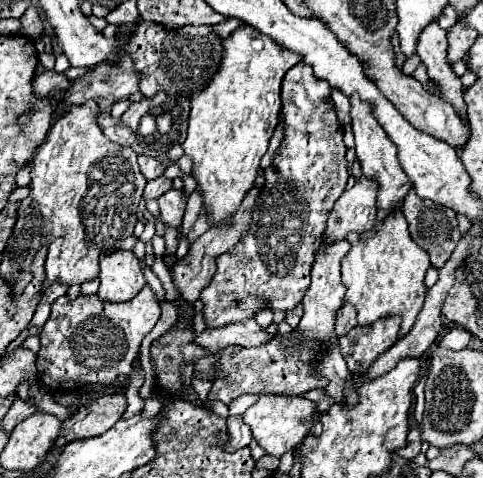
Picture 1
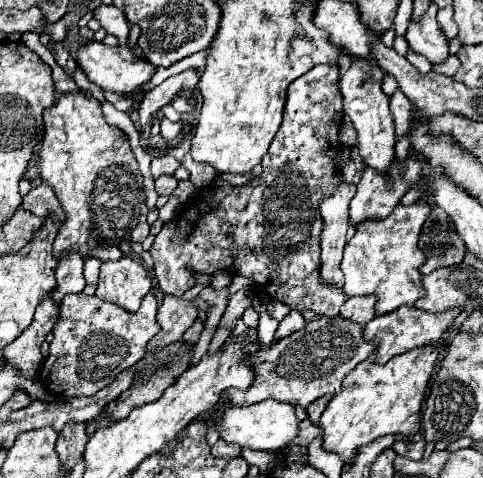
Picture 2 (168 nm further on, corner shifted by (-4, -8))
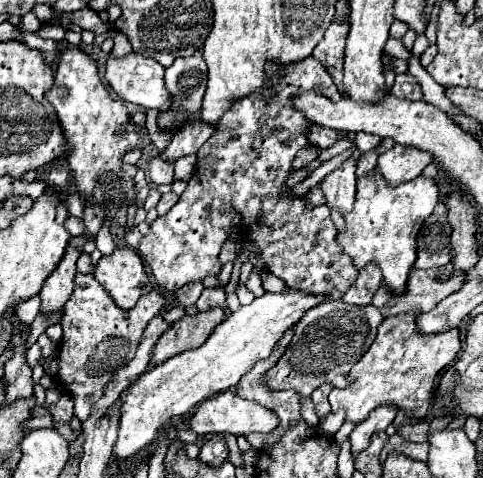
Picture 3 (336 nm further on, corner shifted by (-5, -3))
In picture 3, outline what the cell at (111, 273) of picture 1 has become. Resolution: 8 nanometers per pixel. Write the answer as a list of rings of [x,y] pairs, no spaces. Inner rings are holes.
[[[129,247],[115,249],[111,255],[103,255],[93,275],[121,309],[135,307],[137,299],[153,289],[143,261]]]

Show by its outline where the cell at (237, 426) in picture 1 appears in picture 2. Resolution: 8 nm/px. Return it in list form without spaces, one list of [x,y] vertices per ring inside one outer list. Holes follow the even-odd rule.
[[[222,438],[212,446],[212,454],[214,454],[216,458],[224,458],[224,460],[238,458],[240,452],[242,452],[240,446],[236,446],[236,444],[226,444]]]

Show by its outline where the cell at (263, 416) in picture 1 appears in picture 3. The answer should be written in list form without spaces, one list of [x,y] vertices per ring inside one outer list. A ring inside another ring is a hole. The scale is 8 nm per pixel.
[[[223,391],[223,395],[215,395],[215,399],[207,399],[207,403],[201,403],[191,421],[189,427],[195,433],[231,433],[231,435],[245,435],[245,433],[271,433],[279,425],[279,419],[273,411],[261,407],[259,403],[247,401],[237,397],[233,391]]]

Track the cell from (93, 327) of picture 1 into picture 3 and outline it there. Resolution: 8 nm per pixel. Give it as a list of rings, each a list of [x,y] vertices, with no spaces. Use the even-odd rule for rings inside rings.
[[[75,275],[75,289],[65,305],[65,317],[61,321],[63,339],[59,343],[59,373],[57,383],[75,401],[73,415],[81,421],[91,413],[91,405],[103,395],[103,387],[111,381],[111,375],[129,363],[141,341],[147,323],[165,309],[165,297],[159,291],[149,291],[137,301],[135,309],[121,309],[107,295],[103,285],[93,275]]]

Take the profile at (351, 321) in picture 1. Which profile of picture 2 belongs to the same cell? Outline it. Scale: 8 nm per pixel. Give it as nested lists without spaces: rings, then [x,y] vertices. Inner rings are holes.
[[[376,296],[348,298],[340,308],[340,316],[344,320],[354,320],[356,324],[364,326],[374,318],[374,304],[376,304]]]

